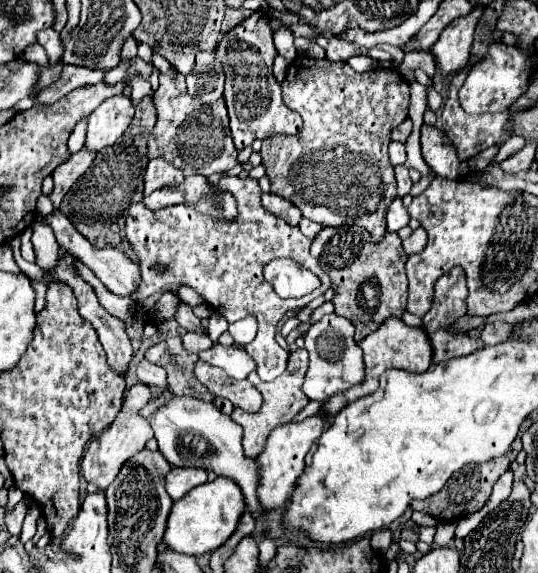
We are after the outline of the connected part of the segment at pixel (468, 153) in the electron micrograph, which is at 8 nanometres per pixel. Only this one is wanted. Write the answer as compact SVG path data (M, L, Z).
M466 72L454 74L454 76L450 78L448 96L446 96L444 104L442 104L442 114L440 114L440 118L442 118L442 128L446 128L446 134L448 134L448 138L452 140L452 144L454 144L460 160L470 160L470 158L474 158L478 152L482 152L484 148L494 146L494 144L500 142L500 140L506 140L506 136L504 136L504 124L502 124L504 118L502 118L502 114L470 116L470 114L466 114L466 112L462 110L462 106L460 106L460 102L458 102L458 90L460 90L460 86L464 84L464 78L466 78Z

